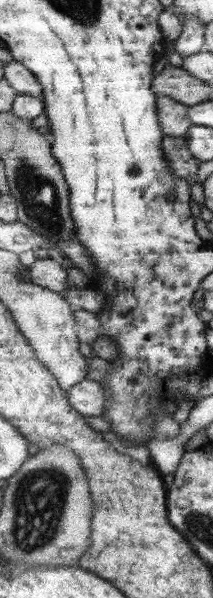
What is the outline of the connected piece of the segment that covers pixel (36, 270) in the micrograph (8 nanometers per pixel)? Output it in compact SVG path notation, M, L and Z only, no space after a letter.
M39 258L26 271L31 282L36 286L50 288L51 291L63 293L68 286L67 273L59 261L53 258Z

